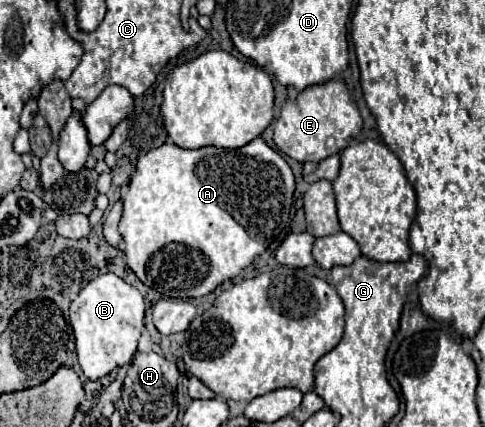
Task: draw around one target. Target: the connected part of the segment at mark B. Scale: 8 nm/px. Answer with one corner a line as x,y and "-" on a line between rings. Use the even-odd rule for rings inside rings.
115,273
99,275
89,281
71,303
69,321
75,331
75,351
87,379
95,381
113,369
131,361
143,331
145,301
143,295

